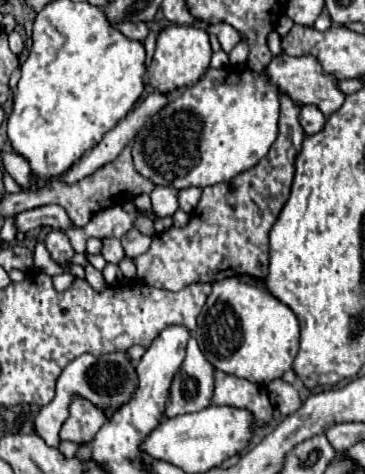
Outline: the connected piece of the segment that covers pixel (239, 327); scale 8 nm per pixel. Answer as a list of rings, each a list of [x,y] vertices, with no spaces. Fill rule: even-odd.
[[[224,278],[212,284],[210,300],[206,300],[192,336],[216,370],[252,384],[270,384],[282,378],[300,350],[300,326],[294,312],[264,288],[242,284],[238,278]]]

